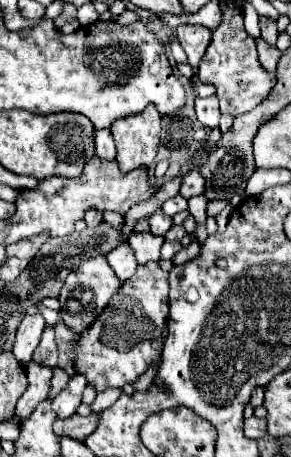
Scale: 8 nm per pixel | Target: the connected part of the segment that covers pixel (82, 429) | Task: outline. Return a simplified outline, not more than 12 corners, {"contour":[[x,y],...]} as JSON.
{"contour":[[92,412],[88,418],[74,414],[64,420],[64,434],[84,440],[96,430],[100,414]]}

